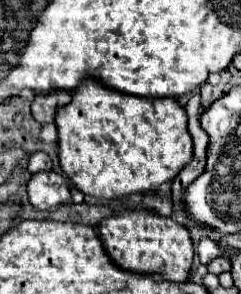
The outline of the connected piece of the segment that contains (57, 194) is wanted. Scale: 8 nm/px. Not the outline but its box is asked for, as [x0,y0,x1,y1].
[28,172,70,210]

